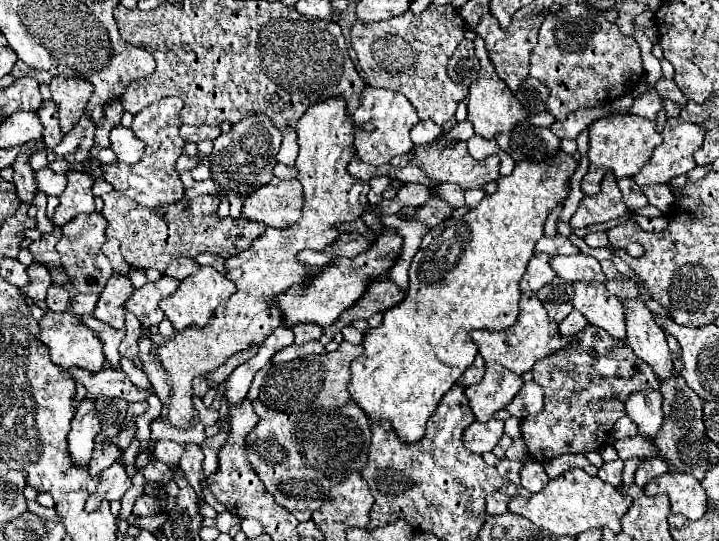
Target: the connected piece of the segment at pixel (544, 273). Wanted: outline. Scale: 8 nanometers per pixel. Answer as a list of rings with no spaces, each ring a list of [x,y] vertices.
[[[533,255],[533,259],[527,263],[525,275],[521,279],[521,293],[535,293],[543,285],[547,285],[553,279],[553,269],[549,267],[549,255]]]

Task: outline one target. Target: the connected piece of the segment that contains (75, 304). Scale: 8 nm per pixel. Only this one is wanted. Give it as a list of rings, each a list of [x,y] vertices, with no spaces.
[[[77,293],[71,299],[71,309],[73,309],[73,313],[75,315],[89,315],[89,313],[93,313],[93,309],[95,309],[99,295],[98,294],[84,294]]]

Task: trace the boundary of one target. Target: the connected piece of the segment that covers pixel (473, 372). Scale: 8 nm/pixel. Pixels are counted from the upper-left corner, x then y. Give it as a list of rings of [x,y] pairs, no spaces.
[[[477,355],[475,357],[475,361],[473,361],[473,365],[457,379],[457,383],[459,385],[473,385],[473,383],[477,383],[477,381],[481,381],[481,377],[483,377],[483,369],[485,369],[485,361]]]

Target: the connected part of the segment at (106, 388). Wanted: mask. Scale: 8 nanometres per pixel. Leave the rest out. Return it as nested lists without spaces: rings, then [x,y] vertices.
[[[73,367],[73,379],[77,383],[81,383],[87,393],[91,393],[93,397],[121,397],[125,401],[141,401],[145,397],[151,395],[151,391],[141,391],[137,389],[129,377],[123,371],[117,369],[101,369],[97,373],[89,373],[85,369]]]

